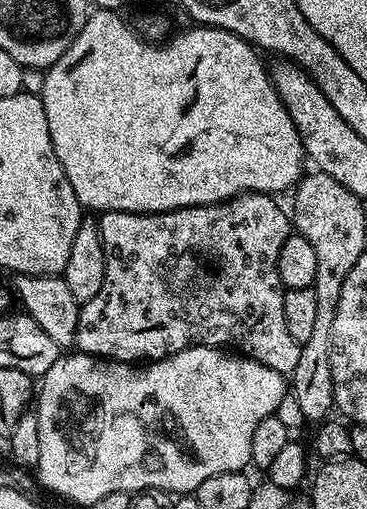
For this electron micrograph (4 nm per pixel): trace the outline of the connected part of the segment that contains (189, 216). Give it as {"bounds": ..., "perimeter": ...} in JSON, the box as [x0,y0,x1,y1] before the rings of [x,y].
{"bounds":[75,193,301,377],"perimeter":[[[244,193],[236,195],[233,199],[227,199],[224,203],[210,203],[209,205],[201,205],[200,207],[178,207],[176,211],[157,211],[154,213],[140,213],[137,211],[105,211],[98,216],[97,226],[99,236],[101,237],[101,245],[105,249],[105,279],[101,281],[101,290],[97,293],[97,297],[90,299],[88,303],[82,304],[79,309],[79,320],[77,321],[77,337],[75,338],[75,347],[84,355],[98,355],[101,359],[109,359],[116,363],[134,363],[140,361],[154,361],[156,359],[164,359],[173,353],[183,351],[186,347],[217,347],[220,349],[234,349],[236,352],[242,353],[249,359],[256,359],[261,365],[269,365],[269,369],[277,369],[277,373],[281,373],[285,377],[290,376],[293,369],[297,369],[297,357],[301,357],[301,344],[293,341],[293,337],[289,333],[289,328],[285,326],[285,301],[283,300],[283,292],[285,290],[281,277],[275,271],[277,269],[277,257],[281,253],[281,245],[285,245],[285,241],[293,233],[293,219],[290,214],[283,212],[283,207],[279,204],[278,198],[269,195],[260,195],[258,193]]]}

